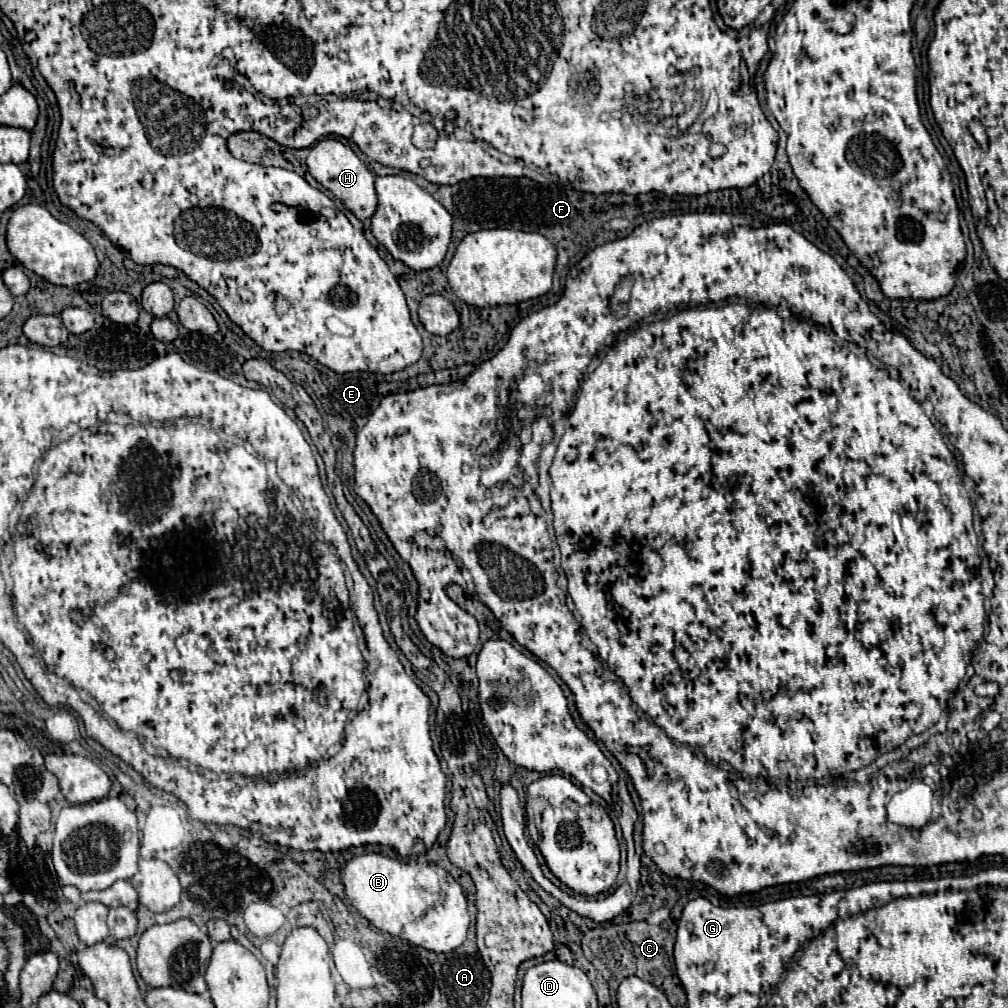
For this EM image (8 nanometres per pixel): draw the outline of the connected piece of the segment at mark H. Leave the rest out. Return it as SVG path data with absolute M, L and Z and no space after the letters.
M325 138L311 148L307 156L307 166L311 176L317 182L321 182L337 200L341 200L361 222L369 220L375 214L377 210L377 194L373 186L375 176L369 172L369 168L357 158L357 154L349 146L341 144L335 138Z

